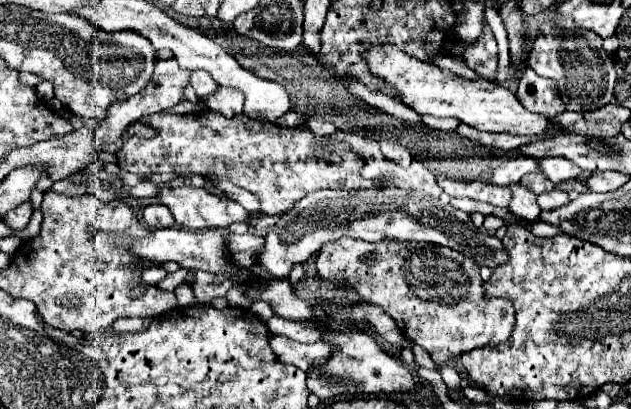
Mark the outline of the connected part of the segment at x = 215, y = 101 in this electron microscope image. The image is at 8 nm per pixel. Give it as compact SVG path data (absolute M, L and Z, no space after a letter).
M219 88L217 94L211 96L209 100L205 100L203 104L205 104L205 108L219 110L227 116L233 116L233 114L243 112L243 94L237 88Z

